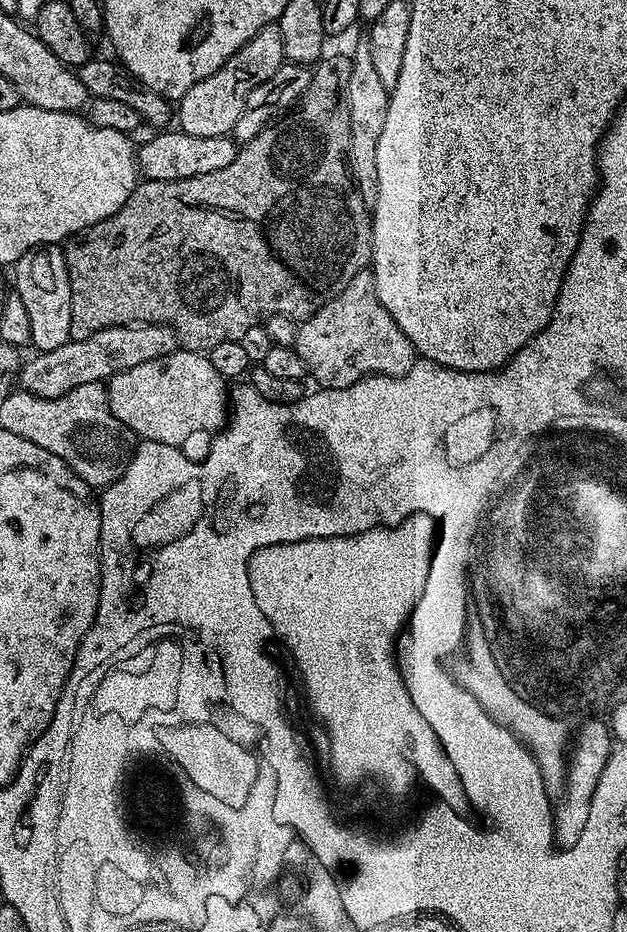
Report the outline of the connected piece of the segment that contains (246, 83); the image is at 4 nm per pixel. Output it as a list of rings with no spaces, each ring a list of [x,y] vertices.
[[[279,23],[267,24],[241,46],[235,54],[224,63],[210,78],[202,78],[202,82],[194,82],[190,90],[178,101],[174,116],[180,124],[179,131],[194,134],[198,138],[214,138],[231,133],[234,122],[238,122],[238,114],[242,114],[242,106],[246,106],[246,98],[266,78],[274,78],[274,74],[285,63],[282,50],[282,30]]]

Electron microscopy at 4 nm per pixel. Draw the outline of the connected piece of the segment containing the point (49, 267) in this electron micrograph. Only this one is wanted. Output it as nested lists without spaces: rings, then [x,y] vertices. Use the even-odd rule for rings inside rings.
[[[45,244],[22,254],[22,258],[14,265],[16,271],[16,291],[22,298],[22,306],[26,306],[26,314],[30,314],[31,347],[36,352],[58,350],[58,346],[67,344],[72,339],[70,334],[70,278],[68,267],[64,261],[63,247]]]

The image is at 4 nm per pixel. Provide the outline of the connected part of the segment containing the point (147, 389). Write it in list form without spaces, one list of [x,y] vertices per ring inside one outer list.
[[[177,350],[154,362],[142,362],[139,366],[130,366],[107,381],[108,405],[118,418],[118,422],[128,429],[133,437],[141,441],[152,440],[155,444],[184,446],[192,432],[215,434],[225,427],[230,415],[230,388],[224,377],[214,370],[207,355],[196,350]]]

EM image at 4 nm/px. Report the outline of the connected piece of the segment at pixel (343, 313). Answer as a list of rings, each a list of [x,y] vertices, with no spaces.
[[[368,270],[354,274],[354,278],[350,278],[350,282],[346,282],[343,290],[330,298],[326,306],[319,308],[307,320],[299,321],[294,347],[302,362],[306,362],[308,376],[316,379],[320,388],[345,388],[358,382],[363,376],[401,376],[409,372],[418,359],[410,338],[402,334],[398,322],[394,322],[386,306],[378,302],[374,278]]]

